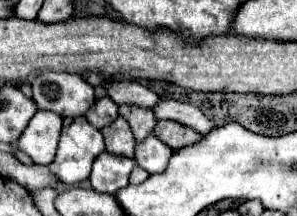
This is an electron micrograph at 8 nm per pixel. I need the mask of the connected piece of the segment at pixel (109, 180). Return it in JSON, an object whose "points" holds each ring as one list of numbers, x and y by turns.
{"points":[[102,152,94,160,92,174,90,174,90,184,96,192,116,194,120,188,128,186,128,176,130,176,132,168,134,168,132,158]]}

